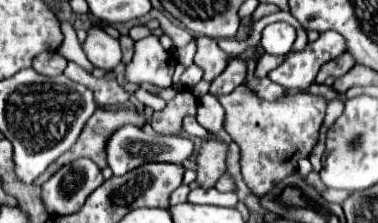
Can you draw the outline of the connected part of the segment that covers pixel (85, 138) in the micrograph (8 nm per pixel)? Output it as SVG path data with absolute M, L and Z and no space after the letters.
M98 107L94 111L94 115L88 119L86 127L82 129L78 143L74 143L74 147L70 151L66 151L66 155L60 155L48 167L48 175L40 175L38 185L42 185L42 181L48 179L54 171L58 171L64 163L70 163L78 157L92 159L100 169L108 167L108 163L106 163L106 139L110 139L110 135L114 131L118 131L118 127L124 127L124 123L130 123L130 125L142 129L146 125L146 117L138 109L118 107L118 109L102 111L102 107Z

